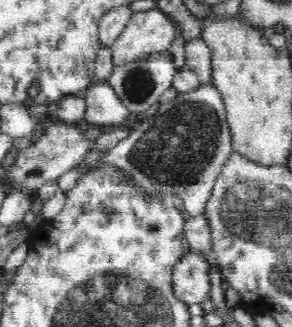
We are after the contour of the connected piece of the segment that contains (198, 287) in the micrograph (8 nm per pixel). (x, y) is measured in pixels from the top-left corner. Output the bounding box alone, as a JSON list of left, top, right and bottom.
[174,253,210,304]

